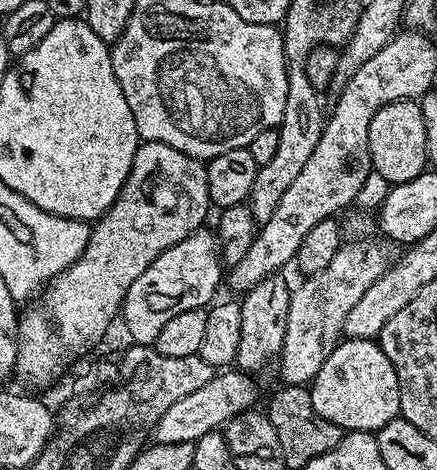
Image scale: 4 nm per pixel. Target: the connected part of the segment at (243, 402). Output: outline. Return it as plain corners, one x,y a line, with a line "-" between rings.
225,368
214,373
203,388
183,396
183,400
175,400
163,416
151,428
151,438
156,444
187,444
195,443
199,436
207,436
207,432
221,430
226,422
230,422
235,416
245,413
254,405
257,398
257,386
250,375
236,369

